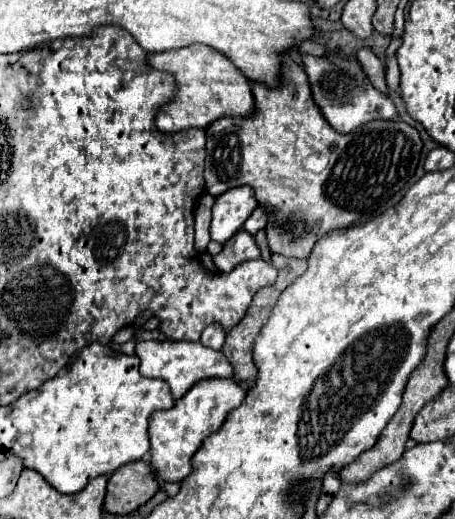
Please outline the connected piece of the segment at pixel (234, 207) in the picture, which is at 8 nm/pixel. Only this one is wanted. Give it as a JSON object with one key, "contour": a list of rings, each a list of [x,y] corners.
{"contour":[[[235,187],[225,191],[215,199],[213,219],[211,219],[211,239],[225,243],[231,239],[247,221],[251,211],[257,207],[255,193],[251,187]]]}

